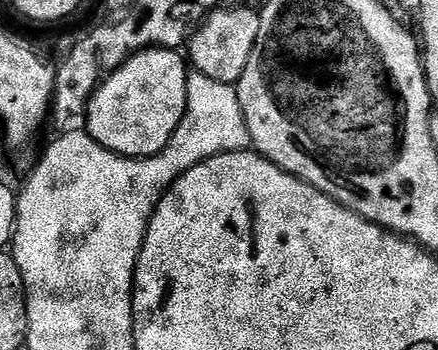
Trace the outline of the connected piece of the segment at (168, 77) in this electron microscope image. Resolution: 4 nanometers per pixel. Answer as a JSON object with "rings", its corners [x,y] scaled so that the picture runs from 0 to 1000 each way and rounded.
{"rings":[[[406,140],[320,143],[228,231],[194,317],[194,369],[221,411],[281,451],[338,451],[386,411],[427,317],[432,189],[409,151]]]}

